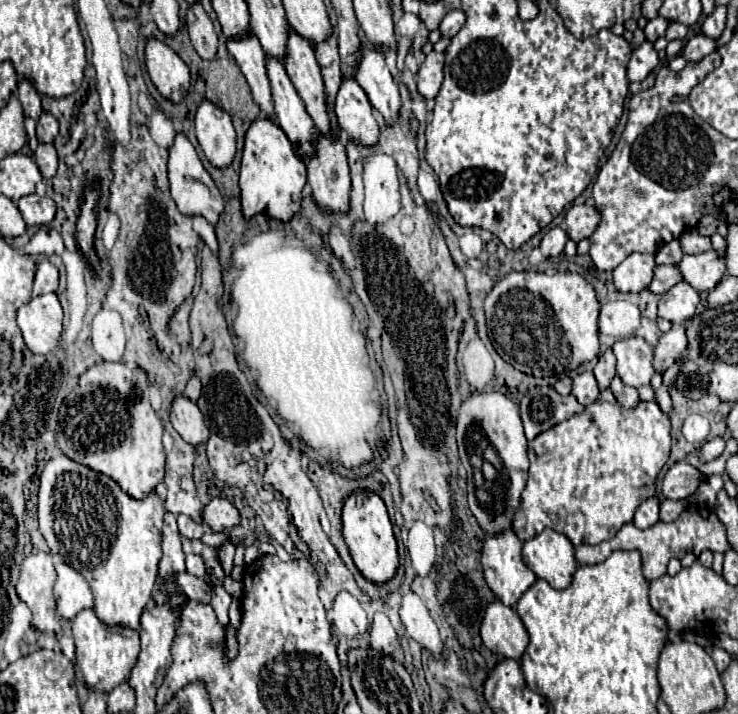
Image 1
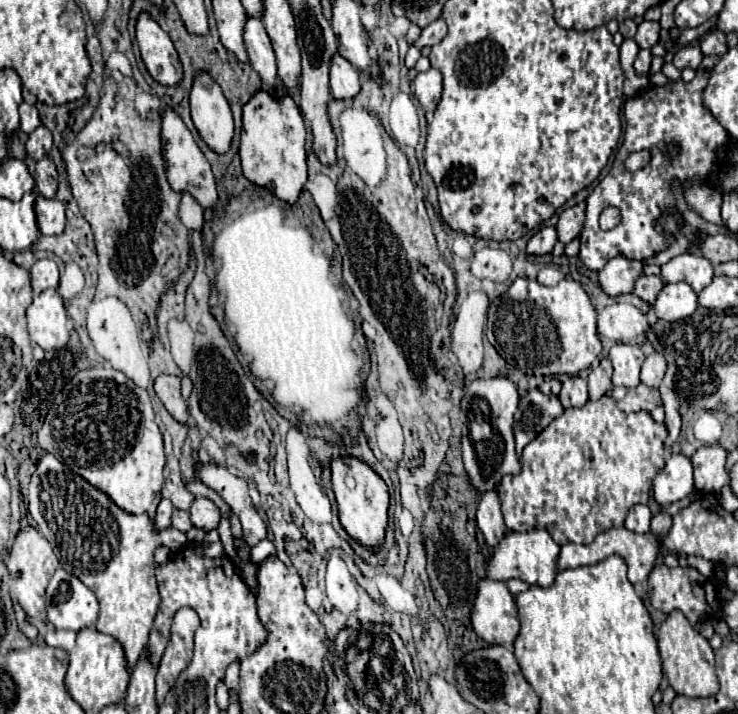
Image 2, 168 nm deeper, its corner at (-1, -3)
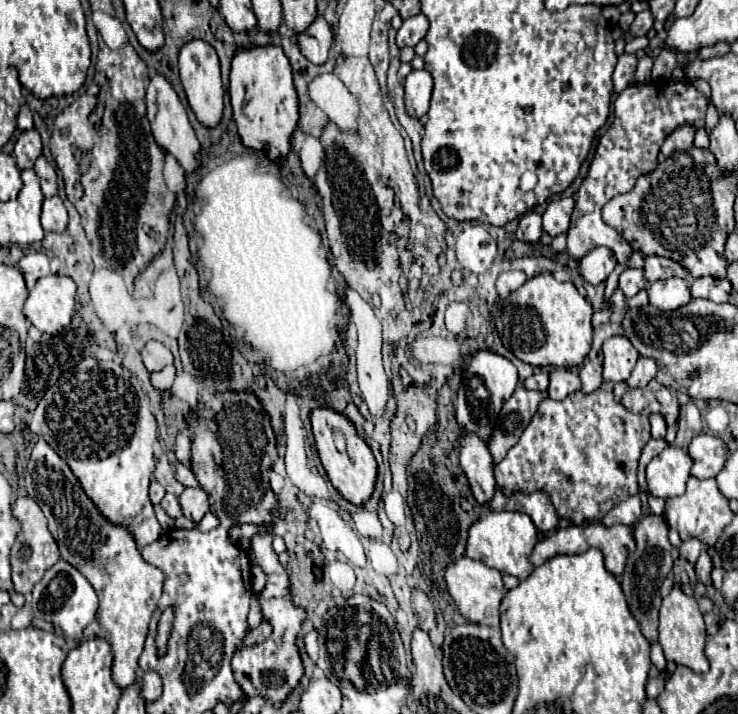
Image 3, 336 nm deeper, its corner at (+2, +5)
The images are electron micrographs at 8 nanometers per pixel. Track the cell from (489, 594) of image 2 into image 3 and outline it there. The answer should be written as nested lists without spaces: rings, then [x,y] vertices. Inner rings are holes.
[[[461,557],[459,561],[455,561],[453,565],[447,567],[445,581],[447,581],[447,589],[463,617],[467,617],[471,623],[499,627],[499,603],[505,595],[505,585],[503,585],[503,577],[497,569],[491,569],[491,567],[483,565],[481,561]]]

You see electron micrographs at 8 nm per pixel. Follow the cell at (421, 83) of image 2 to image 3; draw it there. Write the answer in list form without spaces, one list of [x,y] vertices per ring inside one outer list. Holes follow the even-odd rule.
[[[411,71],[405,79],[405,105],[413,117],[423,117],[429,111],[429,99],[433,91],[433,77],[429,71]]]

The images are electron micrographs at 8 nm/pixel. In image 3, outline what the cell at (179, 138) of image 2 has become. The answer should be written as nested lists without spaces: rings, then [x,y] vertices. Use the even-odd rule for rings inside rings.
[[[153,75],[149,81],[149,87],[147,87],[147,119],[151,123],[151,131],[153,131],[157,145],[165,153],[173,155],[179,161],[179,165],[185,169],[185,173],[195,173],[199,169],[195,155],[201,151],[201,145],[187,119],[185,107],[181,105],[181,101],[179,101],[177,93],[173,91],[173,87],[169,85],[169,81],[163,79],[161,75]]]

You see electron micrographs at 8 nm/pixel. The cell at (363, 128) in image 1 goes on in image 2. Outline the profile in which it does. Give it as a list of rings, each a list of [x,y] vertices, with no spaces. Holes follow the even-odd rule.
[[[338,53],[330,59],[330,89],[336,99],[350,99],[360,91],[358,71]]]

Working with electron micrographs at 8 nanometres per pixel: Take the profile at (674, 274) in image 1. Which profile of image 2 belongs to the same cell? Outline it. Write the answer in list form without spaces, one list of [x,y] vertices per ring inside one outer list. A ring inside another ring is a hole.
[[[644,275],[644,277],[638,277],[638,281],[636,281],[636,285],[634,285],[634,293],[636,293],[642,301],[654,305],[656,295],[660,293],[662,287],[664,287],[664,283],[662,283],[662,279],[660,279],[658,275],[650,275],[650,277]]]

